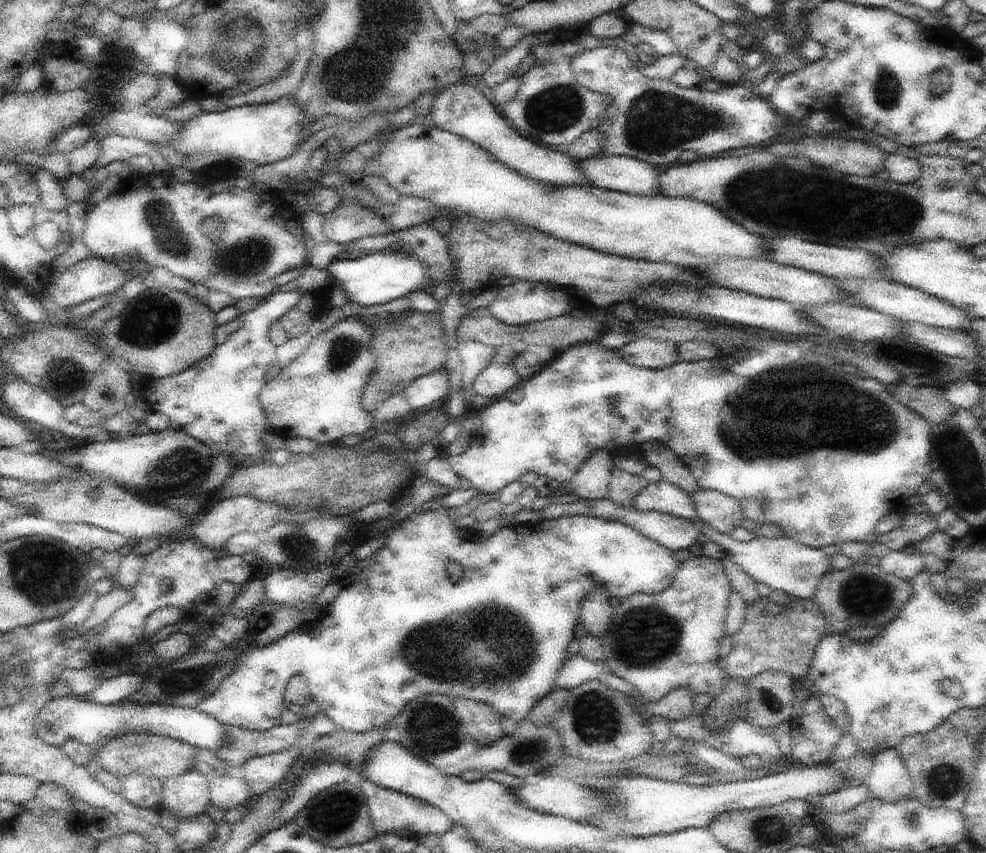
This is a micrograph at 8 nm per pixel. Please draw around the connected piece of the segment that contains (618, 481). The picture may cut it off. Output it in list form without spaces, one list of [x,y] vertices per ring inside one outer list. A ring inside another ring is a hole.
[[[614,467],[611,472],[608,500],[620,506],[630,508],[638,493],[648,486],[648,480],[642,475],[634,475],[624,469]]]

